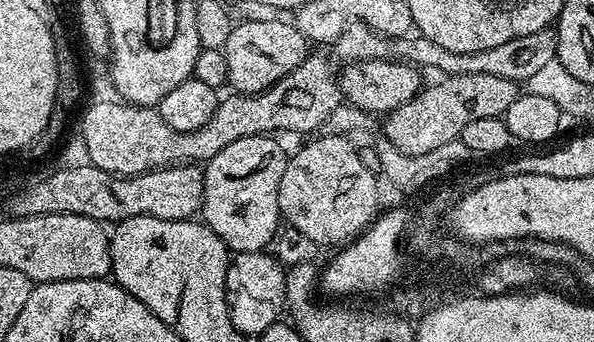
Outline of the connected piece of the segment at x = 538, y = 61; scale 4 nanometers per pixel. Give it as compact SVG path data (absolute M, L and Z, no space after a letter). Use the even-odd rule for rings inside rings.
M351 22L341 32L341 36L333 43L333 50L344 63L364 62L365 60L391 60L393 62L409 62L416 68L428 66L431 70L440 70L440 75L464 74L474 76L477 72L485 72L489 76L505 76L517 84L526 84L531 76L549 61L557 58L557 36L554 29L548 28L529 32L529 36L517 36L517 40L509 40L505 44L497 44L497 48L489 48L481 52L449 52L449 48L441 48L441 44L433 44L433 40L422 36L390 38L370 30L364 22Z

